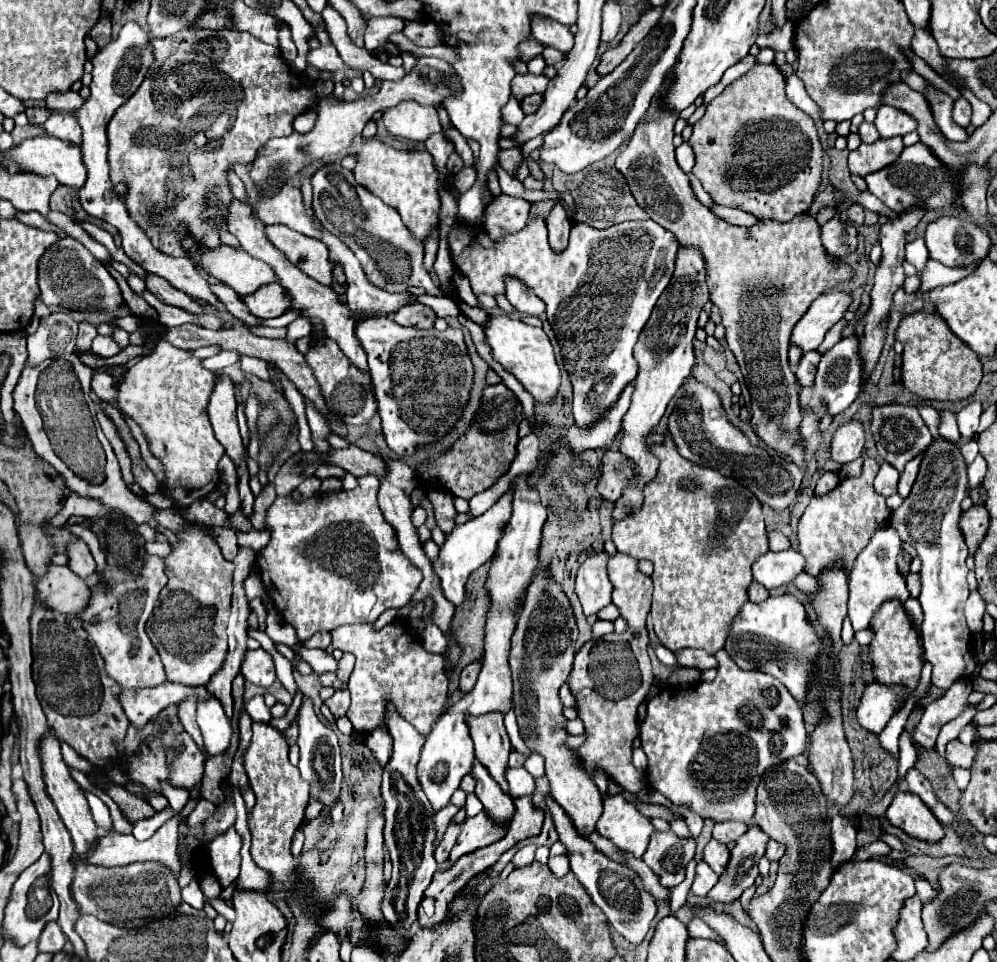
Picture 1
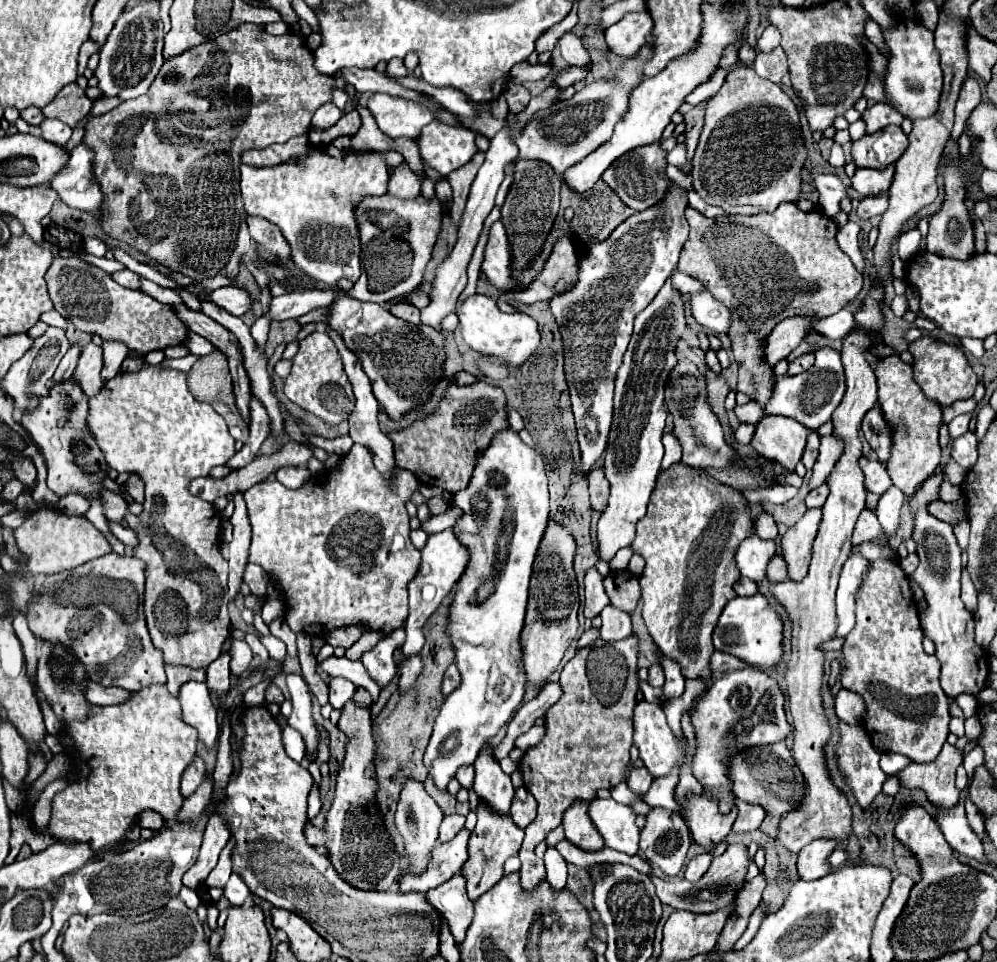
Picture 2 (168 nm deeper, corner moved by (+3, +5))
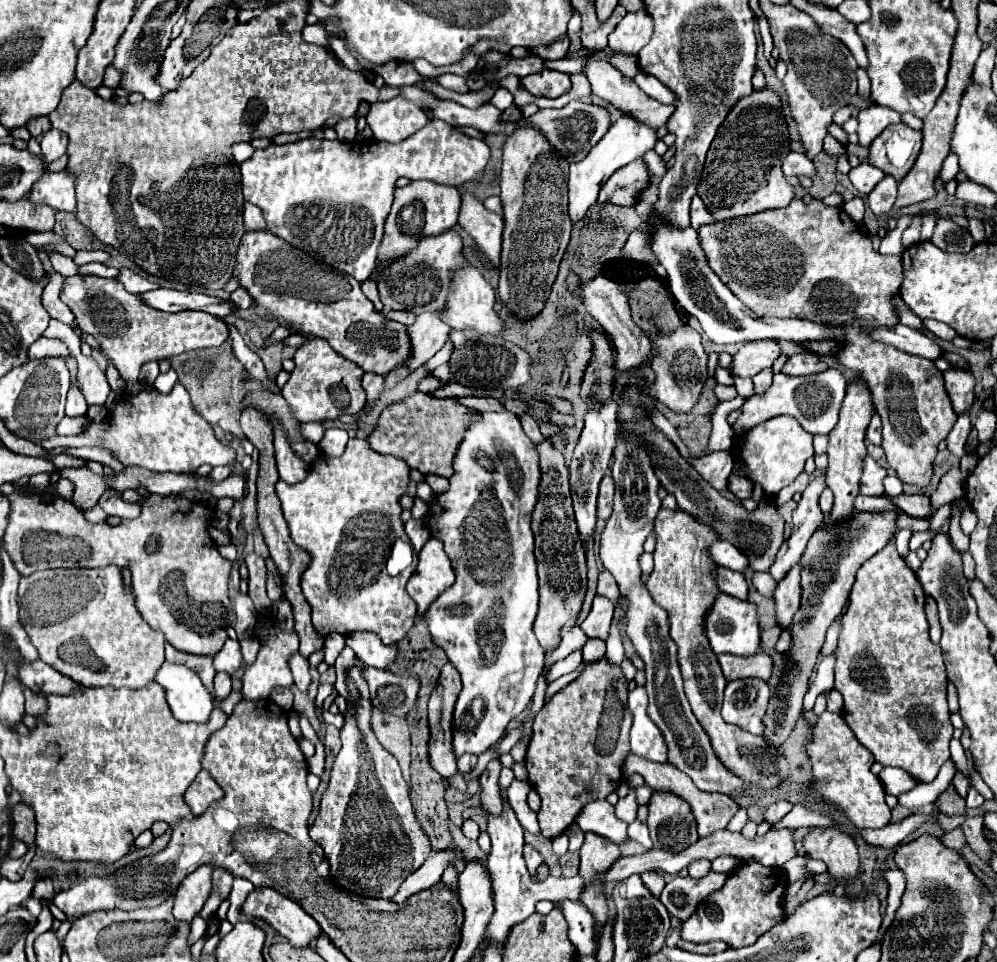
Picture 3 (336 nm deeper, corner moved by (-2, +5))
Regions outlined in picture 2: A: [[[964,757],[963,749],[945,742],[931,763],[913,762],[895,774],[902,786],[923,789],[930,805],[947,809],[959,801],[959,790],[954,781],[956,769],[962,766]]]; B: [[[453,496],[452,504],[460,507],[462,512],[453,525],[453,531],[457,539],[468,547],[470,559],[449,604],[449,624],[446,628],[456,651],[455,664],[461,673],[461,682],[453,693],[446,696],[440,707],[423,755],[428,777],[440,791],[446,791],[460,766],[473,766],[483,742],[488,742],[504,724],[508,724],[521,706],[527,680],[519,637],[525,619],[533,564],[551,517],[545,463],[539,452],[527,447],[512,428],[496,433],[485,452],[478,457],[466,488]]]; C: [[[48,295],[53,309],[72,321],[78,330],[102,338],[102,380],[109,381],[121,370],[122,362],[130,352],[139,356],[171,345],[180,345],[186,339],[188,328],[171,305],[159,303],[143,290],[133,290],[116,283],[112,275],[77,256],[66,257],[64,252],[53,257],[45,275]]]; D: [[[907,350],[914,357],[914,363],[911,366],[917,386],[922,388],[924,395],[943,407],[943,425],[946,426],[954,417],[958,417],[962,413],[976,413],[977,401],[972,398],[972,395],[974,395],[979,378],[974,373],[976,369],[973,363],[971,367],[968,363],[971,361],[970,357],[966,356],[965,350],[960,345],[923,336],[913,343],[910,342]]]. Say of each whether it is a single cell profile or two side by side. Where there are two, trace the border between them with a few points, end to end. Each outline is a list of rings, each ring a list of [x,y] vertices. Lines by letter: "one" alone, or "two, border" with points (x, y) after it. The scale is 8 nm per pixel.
A: one
B: one
C: two, border (103, 340), (121, 340), (129, 350)
D: two, border (971, 398), (955, 400), (943, 408)

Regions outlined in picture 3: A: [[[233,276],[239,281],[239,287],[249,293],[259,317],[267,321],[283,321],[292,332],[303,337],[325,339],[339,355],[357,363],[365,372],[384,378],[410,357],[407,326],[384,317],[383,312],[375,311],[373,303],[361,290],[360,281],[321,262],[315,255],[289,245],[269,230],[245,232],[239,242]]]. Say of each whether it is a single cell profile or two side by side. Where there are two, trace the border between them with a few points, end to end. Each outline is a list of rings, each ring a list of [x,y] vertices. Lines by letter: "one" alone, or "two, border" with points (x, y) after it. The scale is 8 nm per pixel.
A: one

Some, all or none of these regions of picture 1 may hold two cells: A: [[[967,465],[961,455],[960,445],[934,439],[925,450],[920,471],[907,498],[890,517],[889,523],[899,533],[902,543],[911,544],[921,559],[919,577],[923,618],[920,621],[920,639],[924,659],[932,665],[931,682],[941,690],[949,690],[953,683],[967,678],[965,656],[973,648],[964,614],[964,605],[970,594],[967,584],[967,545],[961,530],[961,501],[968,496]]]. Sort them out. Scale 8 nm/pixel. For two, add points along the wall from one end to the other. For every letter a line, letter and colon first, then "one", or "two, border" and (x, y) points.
A: one

